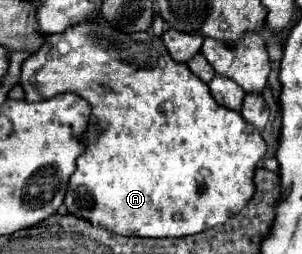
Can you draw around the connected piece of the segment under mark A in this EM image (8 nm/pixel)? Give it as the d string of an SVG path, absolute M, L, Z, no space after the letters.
M93 18L93 20L85 20L79 22L75 26L69 26L67 30L63 30L61 34L47 34L45 36L45 44L41 50L33 52L21 68L21 80L19 84L23 86L25 92L25 100L27 102L41 102L41 100L49 100L57 94L63 92L73 92L81 98L85 98L91 106L91 116L87 122L87 130L81 136L81 142L85 146L85 152L77 158L77 168L69 178L67 184L67 194L63 204L67 206L67 210L77 216L77 218L85 218L89 220L93 226L105 228L109 232L115 234L123 234L123 236L141 236L141 238L179 238L179 236L191 236L191 234L199 234L203 230L209 230L217 224L223 224L227 218L231 218L235 212L239 212L241 208L247 206L247 202L251 200L251 196L255 194L255 184L253 184L253 174L255 174L255 166L257 162L263 158L265 154L265 140L261 138L259 130L249 126L239 112L229 110L221 104L217 104L209 92L209 86L205 82L201 82L197 76L193 76L193 72L189 72L187 64L179 64L173 62L173 58L169 56L163 40L155 34L149 32L135 32L135 34L123 34L113 30L103 18Z

